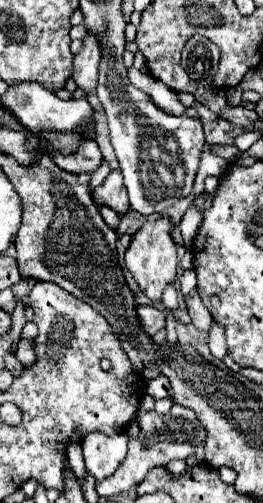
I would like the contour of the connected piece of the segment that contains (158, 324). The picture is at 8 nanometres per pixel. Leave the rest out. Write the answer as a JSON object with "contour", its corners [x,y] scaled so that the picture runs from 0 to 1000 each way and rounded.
{"contour":[[[517,608],[517,624],[532,636],[532,648],[548,652],[555,664],[586,668],[601,656],[616,656],[631,648],[631,632],[624,620],[601,616],[593,608]]]}

